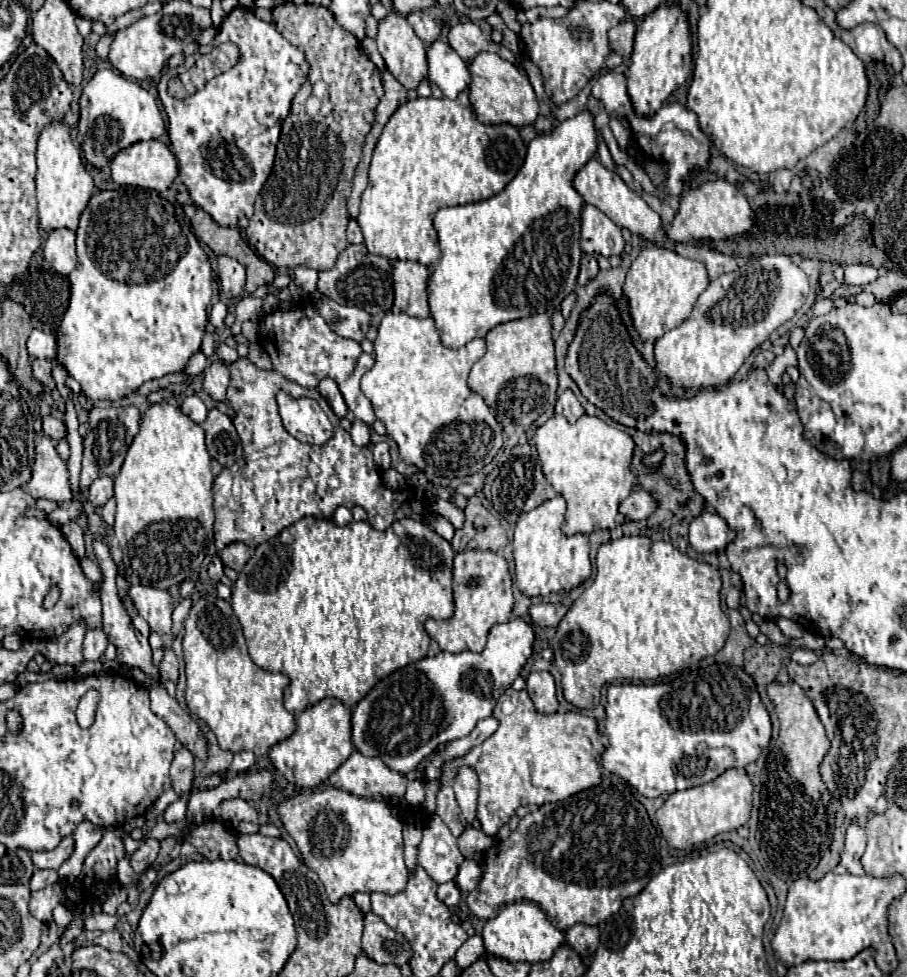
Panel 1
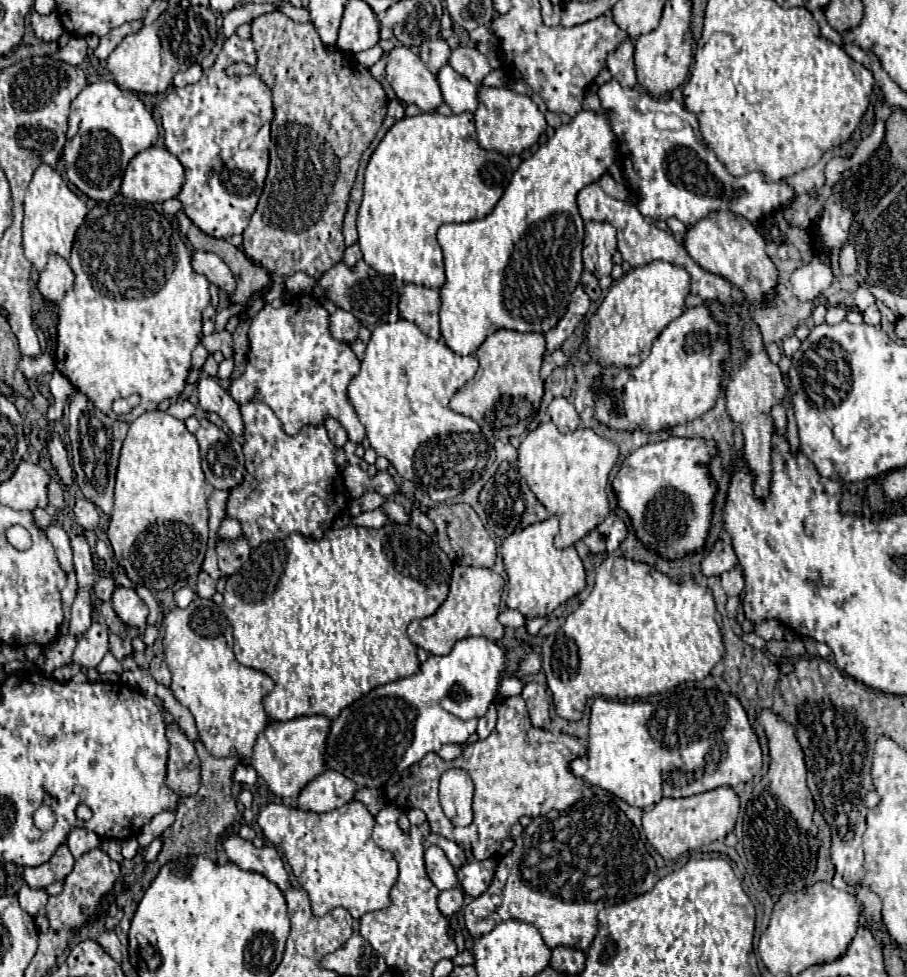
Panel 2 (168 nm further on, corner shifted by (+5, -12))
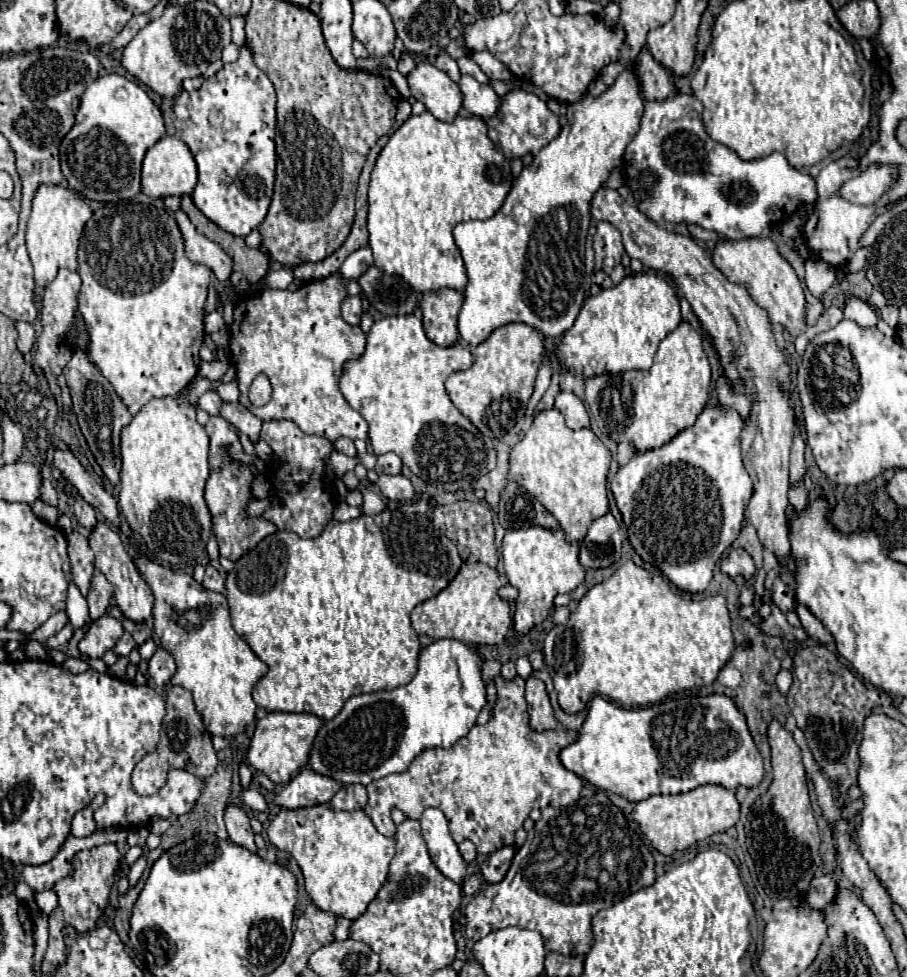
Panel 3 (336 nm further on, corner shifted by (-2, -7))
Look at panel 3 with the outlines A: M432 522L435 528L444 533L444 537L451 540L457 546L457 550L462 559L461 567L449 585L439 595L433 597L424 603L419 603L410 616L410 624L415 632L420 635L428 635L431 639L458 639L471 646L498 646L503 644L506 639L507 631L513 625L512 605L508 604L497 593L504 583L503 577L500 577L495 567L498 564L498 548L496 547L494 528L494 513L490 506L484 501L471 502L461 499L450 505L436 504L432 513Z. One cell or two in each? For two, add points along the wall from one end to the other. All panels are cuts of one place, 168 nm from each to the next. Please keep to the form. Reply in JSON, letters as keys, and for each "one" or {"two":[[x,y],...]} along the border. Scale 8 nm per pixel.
{"A":{"two":[[462,562],[477,561],[494,568]]}}

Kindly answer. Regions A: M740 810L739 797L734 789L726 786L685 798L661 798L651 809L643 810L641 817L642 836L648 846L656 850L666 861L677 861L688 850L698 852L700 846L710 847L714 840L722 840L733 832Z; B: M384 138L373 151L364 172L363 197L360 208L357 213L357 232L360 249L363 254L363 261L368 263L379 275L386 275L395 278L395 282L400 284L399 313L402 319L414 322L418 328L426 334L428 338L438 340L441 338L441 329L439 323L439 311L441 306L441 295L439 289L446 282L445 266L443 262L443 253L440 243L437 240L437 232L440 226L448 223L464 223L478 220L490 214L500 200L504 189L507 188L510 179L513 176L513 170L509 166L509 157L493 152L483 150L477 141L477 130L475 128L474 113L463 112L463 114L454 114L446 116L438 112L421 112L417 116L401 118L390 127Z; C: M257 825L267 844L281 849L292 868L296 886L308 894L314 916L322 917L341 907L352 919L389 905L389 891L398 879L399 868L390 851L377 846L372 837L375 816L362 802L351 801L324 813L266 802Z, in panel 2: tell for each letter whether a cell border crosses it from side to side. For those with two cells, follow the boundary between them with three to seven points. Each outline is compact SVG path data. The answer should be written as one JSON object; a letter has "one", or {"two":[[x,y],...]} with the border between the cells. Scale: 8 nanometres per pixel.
{"A":"one","B":{"two":[[400,286],[406,283],[415,283],[438,289]]},"C":"one"}

